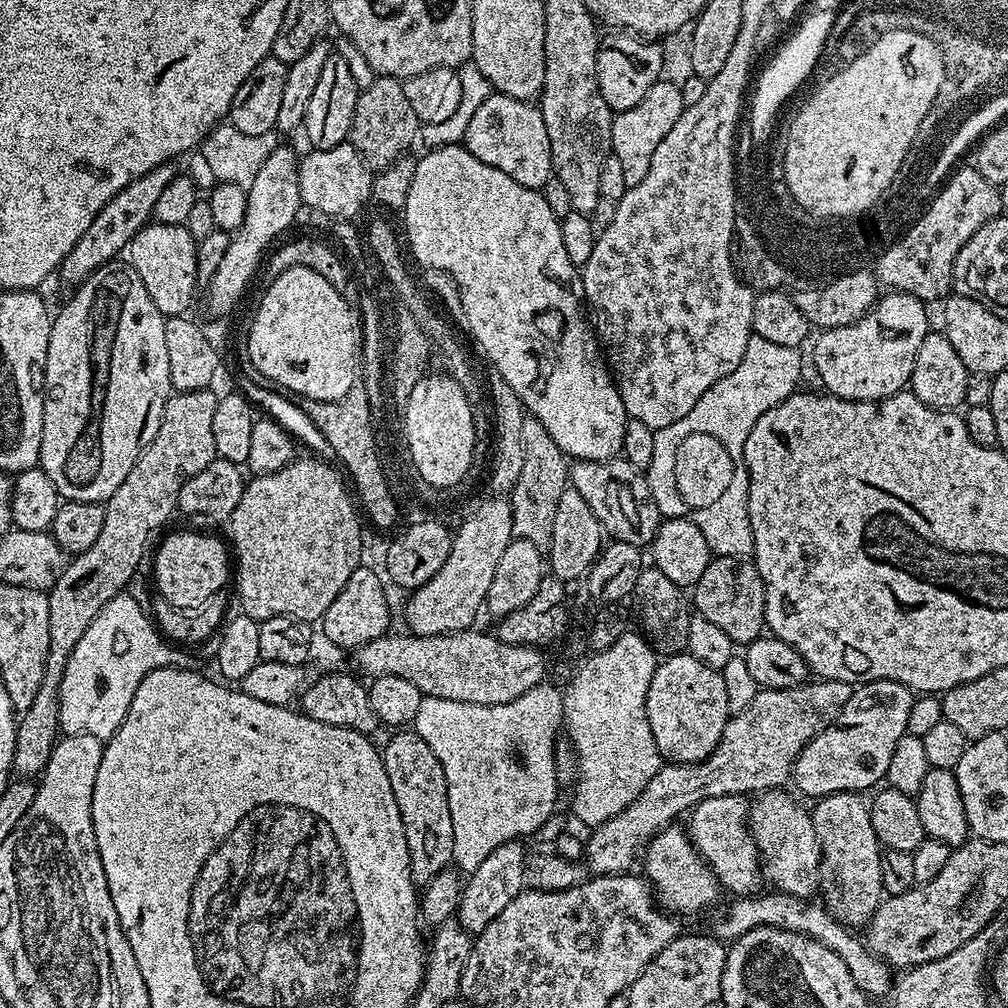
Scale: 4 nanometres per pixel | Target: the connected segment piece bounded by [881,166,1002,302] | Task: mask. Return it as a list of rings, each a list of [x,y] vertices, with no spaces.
[[[974,166],[959,168],[957,167],[944,180],[939,191],[927,201],[928,209],[920,217],[917,215],[913,219],[911,227],[899,239],[893,241],[890,249],[886,249],[885,258],[881,260],[885,289],[905,292],[911,296],[917,296],[919,300],[925,302],[943,301],[953,291],[952,271],[954,262],[958,258],[958,250],[962,250],[962,246],[966,246],[966,242],[970,242],[970,238],[974,238],[974,234],[983,224],[1001,215],[1000,196],[996,193],[999,192],[997,185],[991,184]]]

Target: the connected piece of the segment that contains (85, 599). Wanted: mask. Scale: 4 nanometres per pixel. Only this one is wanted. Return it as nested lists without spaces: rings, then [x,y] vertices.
[[[212,390],[198,392],[176,392],[169,396],[168,404],[162,414],[162,422],[158,426],[158,434],[138,454],[138,462],[126,474],[126,482],[114,490],[114,494],[104,504],[104,521],[102,522],[102,534],[94,541],[90,550],[75,553],[69,559],[64,568],[62,578],[48,592],[50,602],[50,650],[46,654],[46,670],[42,674],[42,687],[34,697],[34,703],[30,710],[26,710],[20,717],[16,726],[16,749],[14,750],[13,773],[20,778],[32,778],[43,772],[48,764],[52,748],[56,745],[60,730],[60,683],[62,674],[66,670],[66,662],[78,646],[78,638],[86,634],[86,626],[90,626],[92,619],[102,610],[110,598],[121,595],[124,588],[132,580],[132,575],[140,568],[144,555],[148,552],[148,543],[157,539],[156,531],[171,518],[172,512],[177,511],[176,503],[182,486],[194,474],[199,474],[210,466],[210,462],[217,459],[216,447],[214,446],[214,410],[216,409],[217,393]]]

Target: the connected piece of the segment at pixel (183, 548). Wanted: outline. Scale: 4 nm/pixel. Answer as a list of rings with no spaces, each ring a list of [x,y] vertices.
[[[172,532],[168,537],[165,538],[164,541],[161,539],[159,541],[160,549],[156,552],[156,592],[162,598],[166,598],[166,602],[170,602],[174,606],[178,606],[179,608],[189,608],[190,606],[198,606],[202,602],[206,602],[206,598],[210,598],[210,594],[218,594],[219,592],[225,591],[226,585],[224,583],[229,583],[230,580],[230,552],[226,547],[224,549],[224,544],[219,540],[216,536],[207,536],[204,532]]]

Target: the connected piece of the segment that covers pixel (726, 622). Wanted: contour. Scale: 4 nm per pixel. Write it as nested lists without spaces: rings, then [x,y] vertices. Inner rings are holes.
[[[717,556],[691,589],[690,604],[695,615],[714,622],[718,630],[732,639],[733,645],[747,646],[762,636],[764,623],[764,583],[755,563],[742,556]]]

